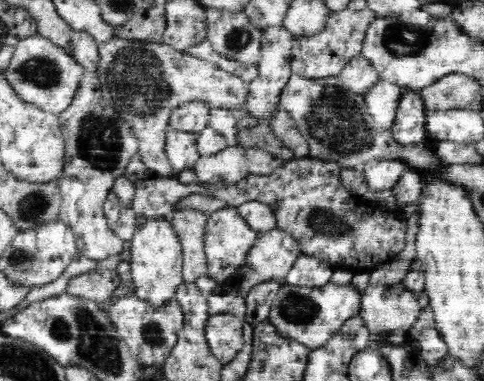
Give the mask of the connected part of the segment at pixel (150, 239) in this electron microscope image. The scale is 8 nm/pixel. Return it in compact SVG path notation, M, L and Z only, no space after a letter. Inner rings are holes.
M158 220L138 228L129 243L130 275L136 287L133 295L152 308L164 307L176 297L178 286L184 282L183 254L178 236L170 228L168 220Z

